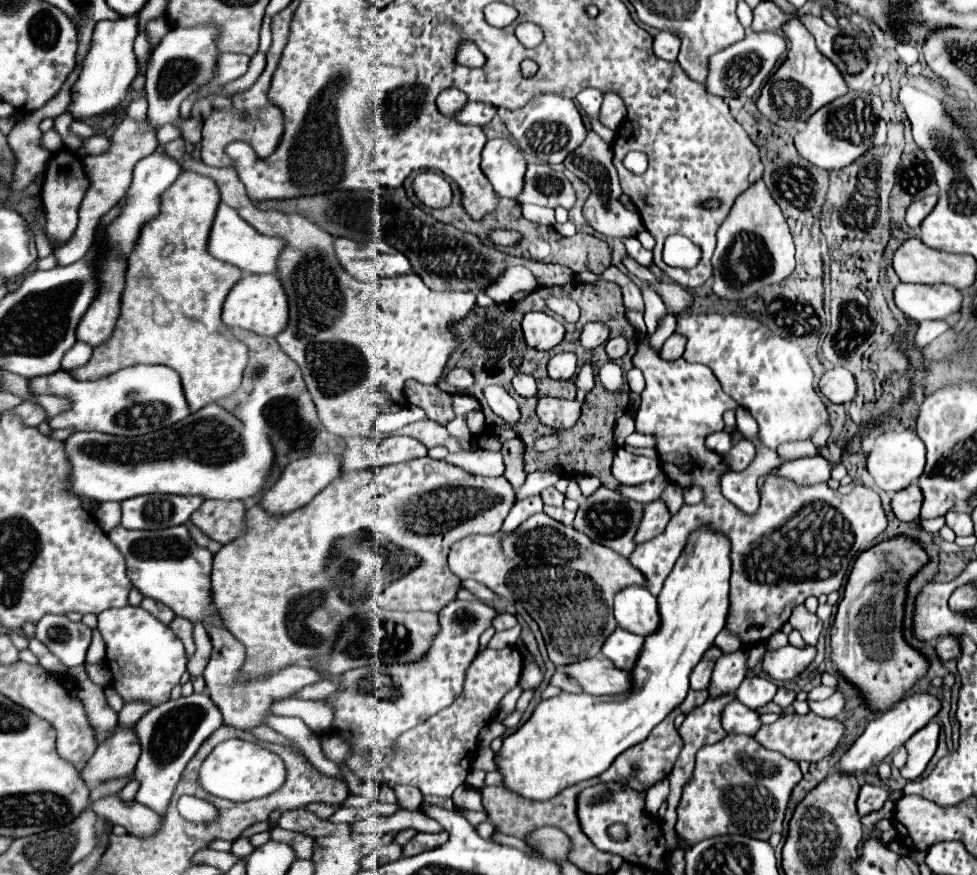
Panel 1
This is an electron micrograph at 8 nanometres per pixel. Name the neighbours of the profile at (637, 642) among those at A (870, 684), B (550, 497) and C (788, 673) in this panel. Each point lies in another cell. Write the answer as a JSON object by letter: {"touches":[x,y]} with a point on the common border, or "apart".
{"A":"apart","B":"apart","C":"apart"}

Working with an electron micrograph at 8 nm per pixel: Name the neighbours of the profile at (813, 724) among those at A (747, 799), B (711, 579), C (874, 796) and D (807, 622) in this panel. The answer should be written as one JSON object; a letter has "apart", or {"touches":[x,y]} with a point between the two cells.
{"A":{"touches":[774,750]},"B":"apart","C":"apart","D":"apart"}

